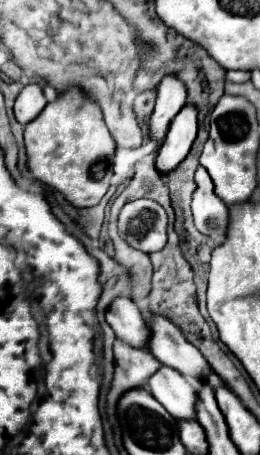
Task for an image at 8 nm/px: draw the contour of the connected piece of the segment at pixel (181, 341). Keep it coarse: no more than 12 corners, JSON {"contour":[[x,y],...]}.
{"contour":[[164,316],[150,318],[148,350],[194,382],[212,366]]}

